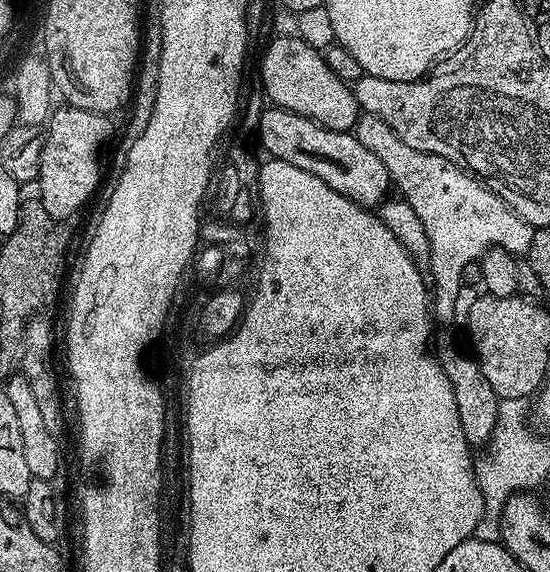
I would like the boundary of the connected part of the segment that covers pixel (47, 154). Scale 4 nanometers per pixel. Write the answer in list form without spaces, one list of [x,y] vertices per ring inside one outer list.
[[[62,105],[60,109],[58,107],[50,115],[42,140],[40,169],[36,180],[36,188],[42,194],[39,195],[40,201],[48,217],[70,221],[93,197],[98,187],[98,178],[102,175],[98,154],[110,135],[110,121],[107,116],[97,115],[95,111],[85,111],[69,105]]]

